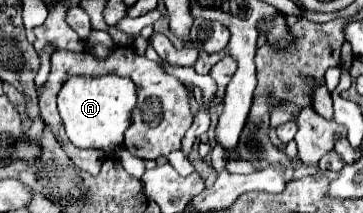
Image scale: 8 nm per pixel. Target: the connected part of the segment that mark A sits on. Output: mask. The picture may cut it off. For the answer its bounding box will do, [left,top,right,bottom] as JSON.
[57,75,137,151]

